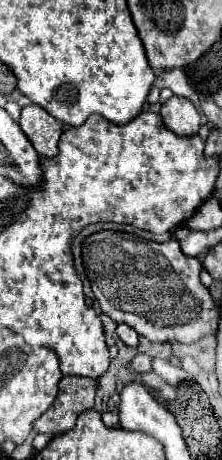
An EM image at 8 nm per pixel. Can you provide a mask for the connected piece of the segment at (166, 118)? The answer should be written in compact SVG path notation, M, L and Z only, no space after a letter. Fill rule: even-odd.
M171 96L161 106L161 118L165 126L179 136L193 136L199 130L199 112L187 98Z

